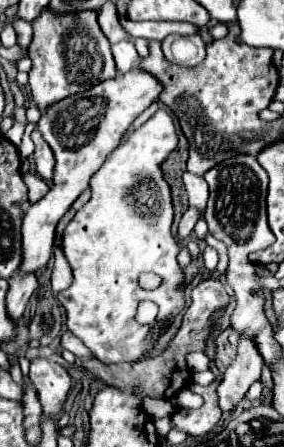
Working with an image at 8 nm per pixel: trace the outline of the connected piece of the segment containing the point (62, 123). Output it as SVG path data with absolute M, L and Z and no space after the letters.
M134 68L126 74L118 74L116 78L104 80L80 94L74 94L72 98L54 102L52 106L48 106L48 110L42 112L42 118L38 120L38 130L50 144L56 156L56 166L50 192L42 200L32 204L24 214L24 262L20 270L36 272L38 268L46 266L48 258L52 256L56 224L68 212L72 202L88 188L88 180L104 164L106 156L120 144L124 132L152 102L158 100L160 92L162 86L152 74Z

